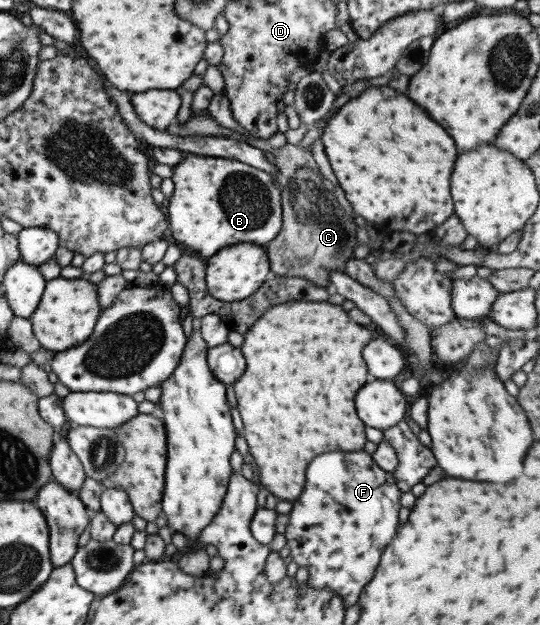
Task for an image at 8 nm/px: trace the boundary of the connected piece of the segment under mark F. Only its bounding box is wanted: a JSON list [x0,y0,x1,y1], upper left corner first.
[282,449,399,608]

